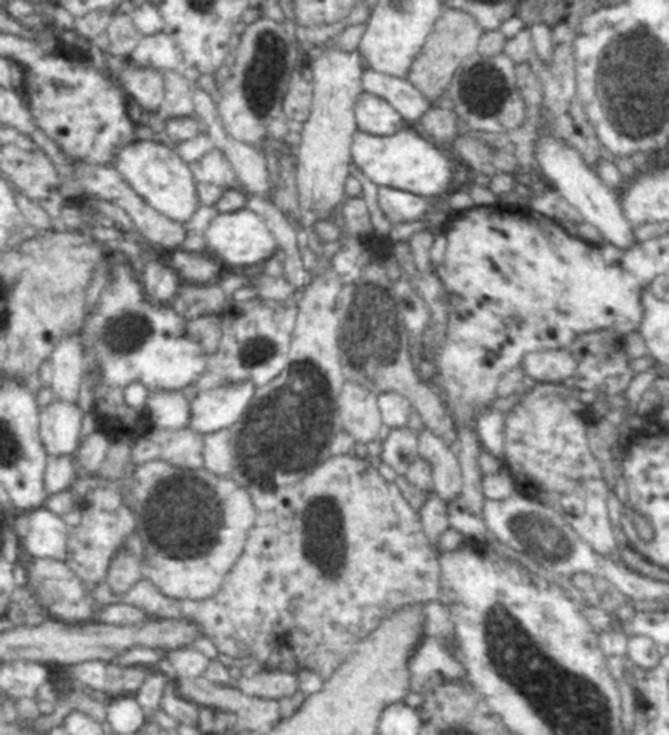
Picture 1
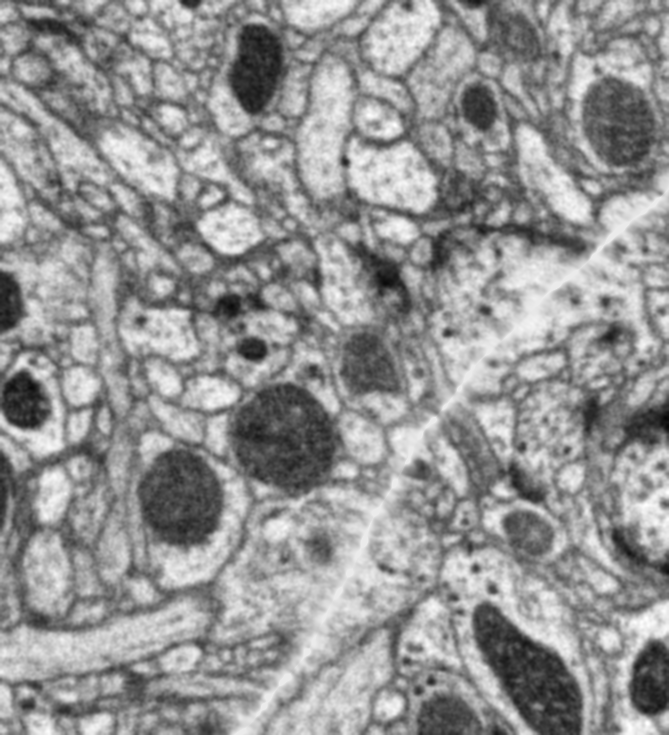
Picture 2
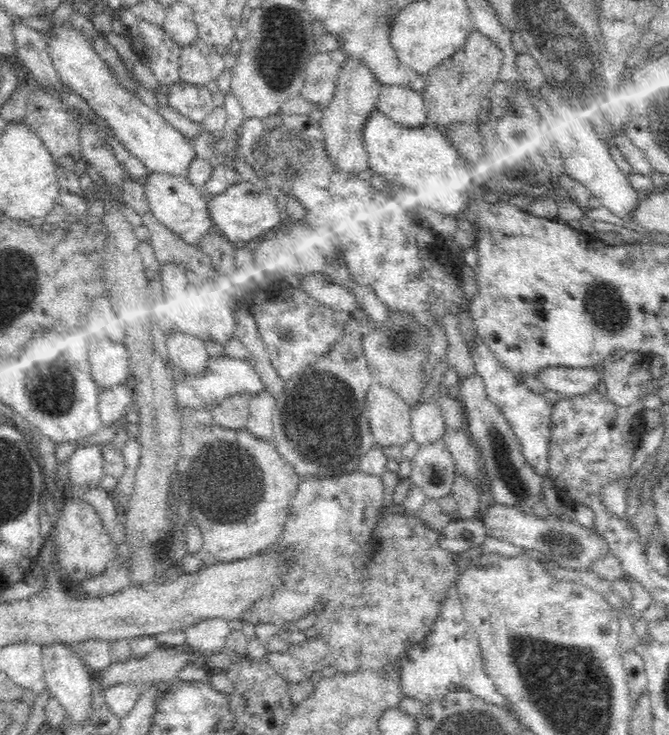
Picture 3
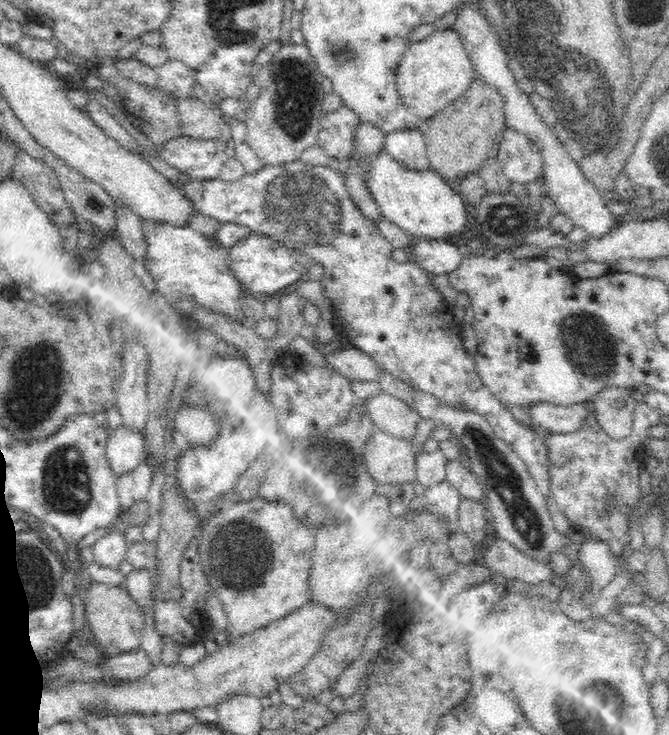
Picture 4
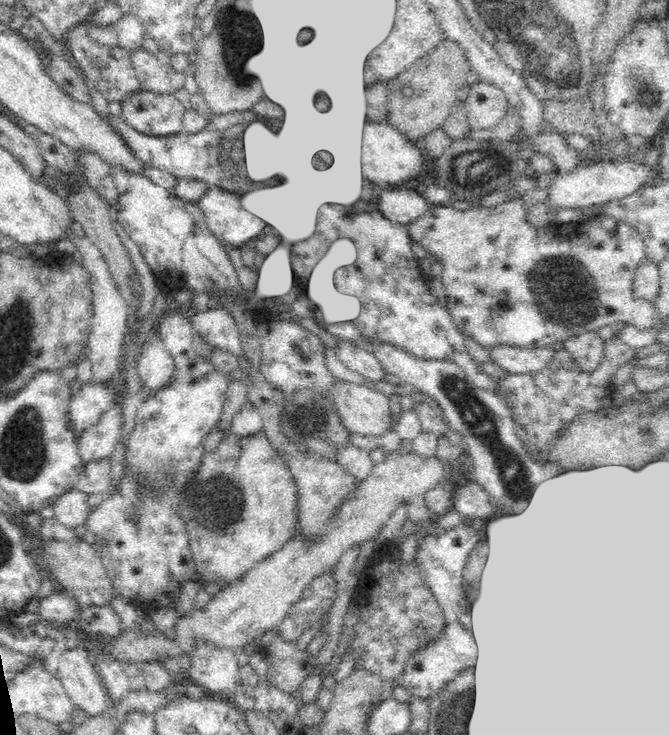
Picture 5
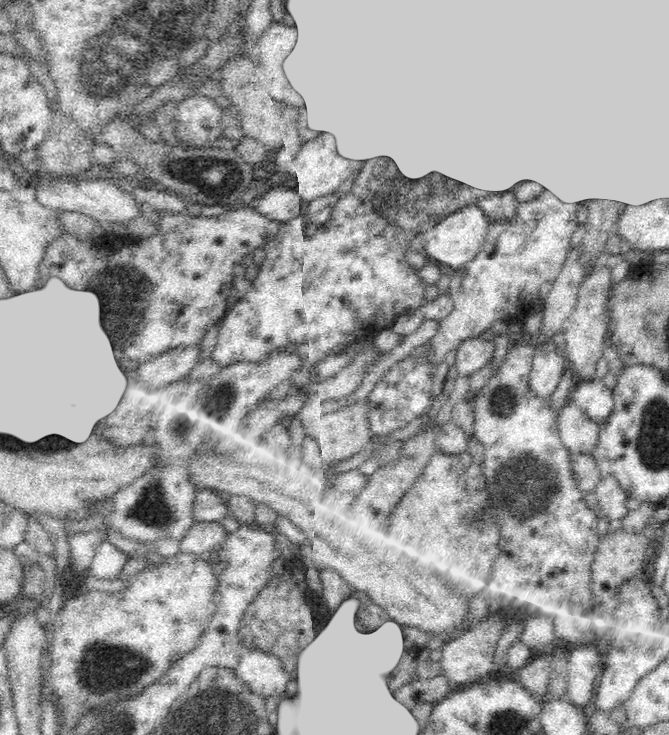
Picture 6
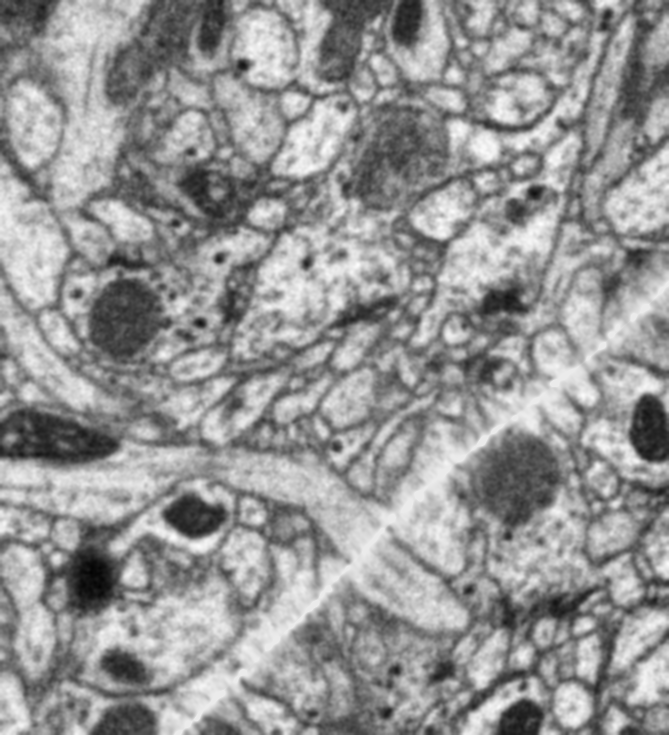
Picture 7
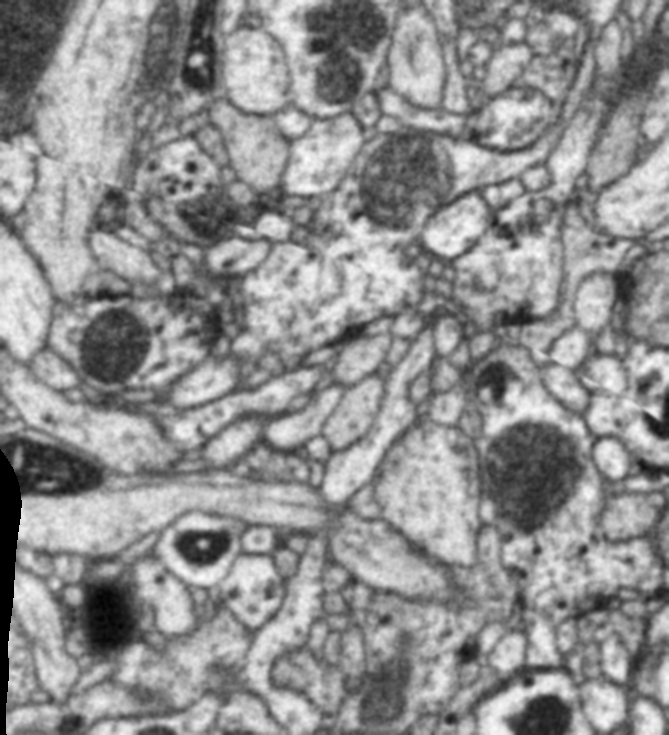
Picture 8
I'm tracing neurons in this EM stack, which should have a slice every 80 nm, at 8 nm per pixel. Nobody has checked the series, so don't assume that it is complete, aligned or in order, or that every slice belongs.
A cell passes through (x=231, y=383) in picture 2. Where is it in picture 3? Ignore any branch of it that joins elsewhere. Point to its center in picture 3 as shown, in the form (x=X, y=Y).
(x=228, y=376)

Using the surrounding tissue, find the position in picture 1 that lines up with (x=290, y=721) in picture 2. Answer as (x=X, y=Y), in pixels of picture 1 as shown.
(x=287, y=734)

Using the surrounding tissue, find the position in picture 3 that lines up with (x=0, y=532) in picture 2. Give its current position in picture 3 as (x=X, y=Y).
(x=31, y=508)

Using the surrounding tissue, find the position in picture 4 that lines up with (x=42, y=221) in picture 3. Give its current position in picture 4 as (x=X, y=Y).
(x=63, y=298)

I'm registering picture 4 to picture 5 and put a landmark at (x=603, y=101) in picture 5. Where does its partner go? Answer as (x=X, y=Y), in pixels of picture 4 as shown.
(x=632, y=168)

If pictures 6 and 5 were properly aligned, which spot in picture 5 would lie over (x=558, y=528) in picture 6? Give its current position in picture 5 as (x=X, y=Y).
(x=131, y=526)

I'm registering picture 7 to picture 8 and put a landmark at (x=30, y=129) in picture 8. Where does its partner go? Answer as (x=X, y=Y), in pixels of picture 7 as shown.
(x=34, y=82)

